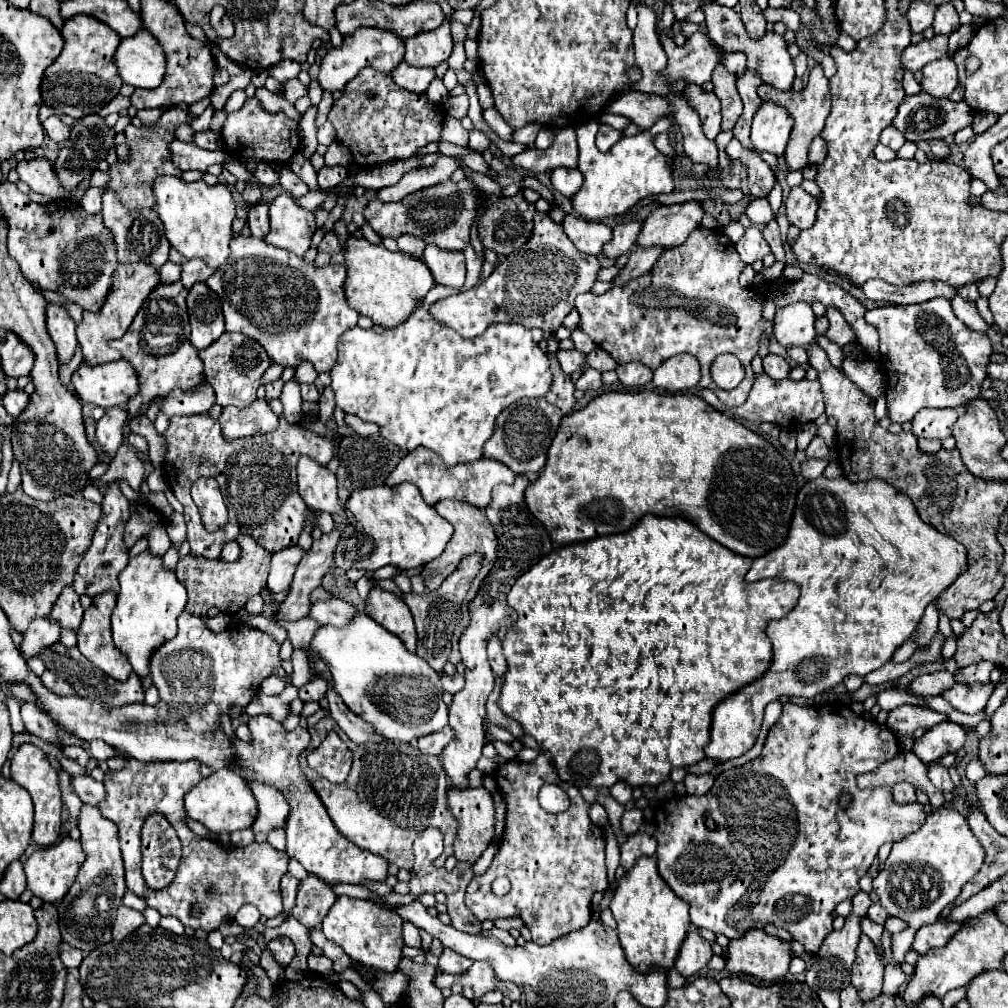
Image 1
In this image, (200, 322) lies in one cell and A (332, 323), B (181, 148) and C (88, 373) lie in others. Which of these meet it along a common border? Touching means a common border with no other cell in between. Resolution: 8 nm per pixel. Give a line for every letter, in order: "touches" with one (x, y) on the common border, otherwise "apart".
A: touches (220, 302)
B: apart
C: apart

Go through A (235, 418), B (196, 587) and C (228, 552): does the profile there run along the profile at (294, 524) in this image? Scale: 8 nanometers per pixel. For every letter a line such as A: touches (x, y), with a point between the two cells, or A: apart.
A: touches (245, 436)
B: touches (256, 542)
C: touches (224, 543)

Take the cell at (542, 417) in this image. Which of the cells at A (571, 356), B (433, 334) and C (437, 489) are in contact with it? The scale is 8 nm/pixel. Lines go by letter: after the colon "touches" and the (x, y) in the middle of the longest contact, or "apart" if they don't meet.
A: touches (560, 366)
B: touches (494, 425)
C: touches (501, 462)

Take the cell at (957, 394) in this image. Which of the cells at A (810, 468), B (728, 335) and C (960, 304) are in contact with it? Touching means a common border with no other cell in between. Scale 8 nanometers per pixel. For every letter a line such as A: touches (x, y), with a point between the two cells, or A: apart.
A: apart
B: touches (877, 333)
C: touches (963, 320)

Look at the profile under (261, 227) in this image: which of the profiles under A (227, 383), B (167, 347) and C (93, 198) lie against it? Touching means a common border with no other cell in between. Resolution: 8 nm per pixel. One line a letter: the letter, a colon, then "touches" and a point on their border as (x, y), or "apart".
A: apart
B: apart
C: apart

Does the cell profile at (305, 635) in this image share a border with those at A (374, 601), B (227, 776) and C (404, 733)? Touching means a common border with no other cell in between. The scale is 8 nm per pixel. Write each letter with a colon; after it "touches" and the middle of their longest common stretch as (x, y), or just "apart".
A: apart
B: apart
C: touches (312, 639)

